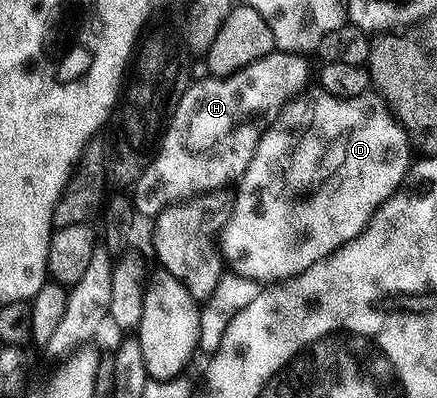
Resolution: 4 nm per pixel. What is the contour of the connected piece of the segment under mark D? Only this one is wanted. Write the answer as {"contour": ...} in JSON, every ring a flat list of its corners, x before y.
{"contour":[[379,97,336,98,332,126,328,126,332,138,340,134,332,142,332,154,336,154,332,186,324,186,324,198,308,202,304,214,292,214,292,206,284,198,284,170,280,170,280,162,288,162,288,138,284,138,288,129,287,125,273,124,265,130,246,172,238,179,236,203,220,234,219,253,227,269,251,282,276,284,292,278,310,268,308,262,322,260,358,236,376,209,404,185,414,162,408,131]]}

